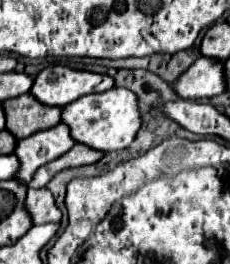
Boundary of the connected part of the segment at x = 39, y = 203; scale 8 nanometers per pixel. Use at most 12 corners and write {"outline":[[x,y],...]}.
{"outline":[[45,187],[27,189],[25,207],[33,225],[61,221]]}

